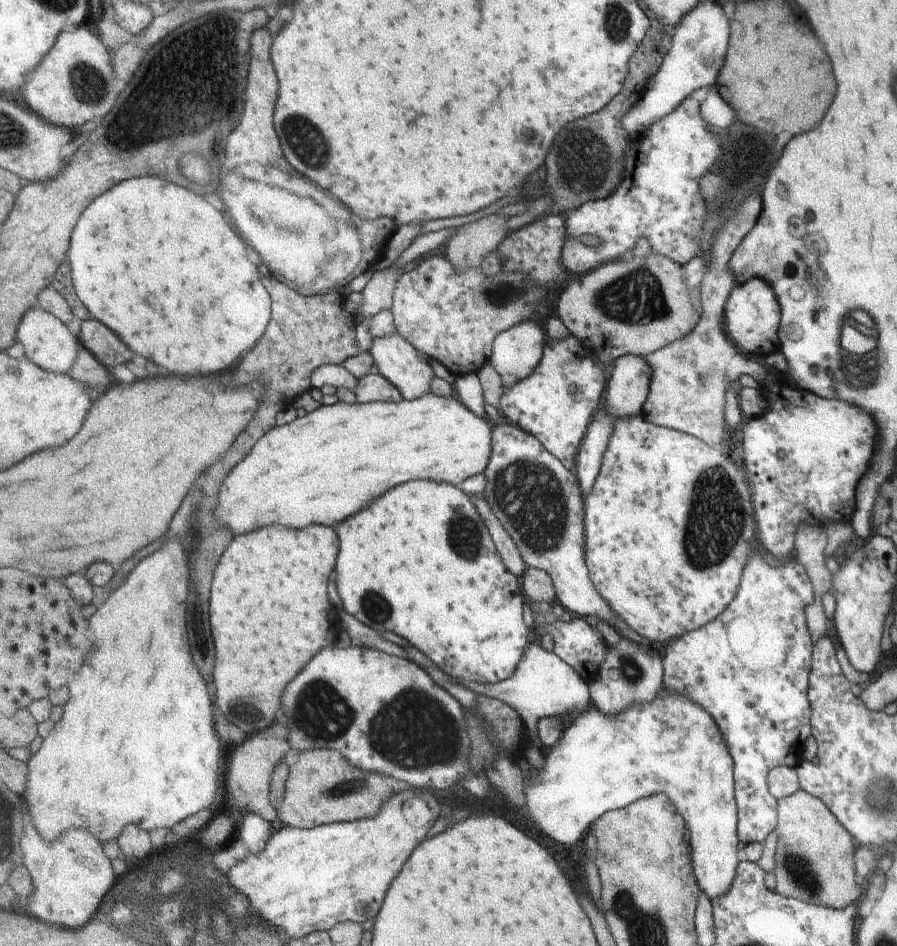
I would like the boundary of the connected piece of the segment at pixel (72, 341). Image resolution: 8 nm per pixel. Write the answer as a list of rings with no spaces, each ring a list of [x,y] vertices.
[[[39,306],[31,309],[24,316],[21,326],[18,328],[18,340],[25,347],[27,358],[37,363],[37,366],[58,375],[70,376],[71,370],[79,358],[79,338],[69,332],[61,319]]]

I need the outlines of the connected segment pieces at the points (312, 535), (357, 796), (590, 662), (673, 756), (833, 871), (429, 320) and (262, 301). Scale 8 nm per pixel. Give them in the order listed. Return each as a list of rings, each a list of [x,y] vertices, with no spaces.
[[[269,525],[262,529],[236,535],[225,554],[220,558],[214,572],[213,596],[211,596],[211,626],[213,626],[213,638],[217,644],[217,666],[215,666],[215,686],[217,686],[217,706],[227,714],[227,718],[250,736],[260,733],[269,727],[276,726],[276,717],[283,710],[282,696],[287,686],[297,675],[313,660],[320,651],[336,644],[338,634],[342,629],[338,611],[329,602],[327,584],[331,578],[339,554],[339,535],[333,527],[325,525],[311,525],[306,529],[290,529],[289,527]]]
[[[313,749],[295,755],[291,761],[283,802],[275,809],[278,820],[290,827],[312,829],[327,823],[373,818],[395,794],[384,774],[366,773],[355,768],[336,750]]]
[[[573,616],[568,621],[555,621],[546,626],[554,638],[554,653],[570,664],[588,683],[598,674],[609,652],[603,633],[592,621]]]
[[[667,687],[661,689],[659,696],[649,704],[637,703],[629,707],[625,712],[615,715],[606,715],[597,709],[593,702],[587,712],[575,715],[573,722],[566,728],[559,744],[556,744],[549,753],[546,754],[544,765],[538,770],[537,776],[526,773],[532,784],[528,787],[524,784],[526,796],[526,810],[528,818],[537,826],[541,832],[565,844],[578,844],[579,840],[585,838],[590,831],[592,824],[604,816],[609,811],[619,810],[632,805],[639,799],[652,797],[654,794],[663,793],[667,795],[675,808],[685,820],[687,826],[687,837],[689,846],[693,846],[693,870],[697,870],[697,882],[701,882],[701,890],[710,898],[720,897],[728,892],[733,880],[736,878],[737,864],[737,837],[735,836],[735,802],[733,802],[733,778],[731,778],[731,757],[725,746],[720,730],[717,728],[713,718],[703,710],[697,703],[689,700],[685,695],[676,691],[670,691]]]
[[[797,789],[792,795],[778,800],[776,812],[776,845],[774,848],[775,888],[773,891],[784,897],[793,897],[806,903],[841,909],[858,902],[863,895],[854,881],[853,854],[855,842],[852,836],[839,824],[839,821],[814,796]]]
[[[430,256],[399,279],[392,311],[400,335],[428,358],[437,360],[453,375],[460,377],[469,373],[477,374],[492,357],[497,335],[531,320],[536,313],[536,306],[545,302],[543,298],[547,298],[547,292],[551,290],[541,287],[530,275],[520,271],[513,273],[503,268],[499,274],[489,277],[483,268],[469,267],[459,272],[447,257]]]
[[[156,176],[135,177],[120,182],[96,198],[85,209],[81,222],[77,223],[77,230],[72,232],[72,244],[67,260],[72,266],[74,287],[81,302],[91,311],[99,322],[108,326],[133,352],[145,356],[147,360],[167,368],[171,374],[179,376],[212,376],[231,368],[239,356],[248,353],[263,337],[272,320],[272,295],[268,287],[261,282],[261,272],[247,256],[245,242],[237,236],[237,232],[229,226],[225,216],[211,206],[211,203],[192,185],[182,187]]]

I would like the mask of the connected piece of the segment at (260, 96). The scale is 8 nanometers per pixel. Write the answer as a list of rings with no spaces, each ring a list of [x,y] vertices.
[[[259,29],[252,36],[252,61],[250,62],[249,86],[246,96],[245,112],[239,126],[229,135],[229,146],[225,157],[225,170],[231,172],[233,168],[255,162],[264,165],[277,166],[289,174],[297,174],[297,170],[287,162],[281,140],[276,129],[276,110],[280,97],[280,82],[276,73],[276,67],[272,61],[272,49],[275,36],[269,30]]]

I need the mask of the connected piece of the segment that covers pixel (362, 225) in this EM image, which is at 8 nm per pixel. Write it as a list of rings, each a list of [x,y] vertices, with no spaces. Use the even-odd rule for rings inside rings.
[[[355,216],[354,224],[359,233],[364,253],[351,278],[367,273],[376,262],[384,257],[389,239],[399,228],[398,224],[395,224],[395,220],[391,220],[391,218],[381,218],[381,220],[375,220],[375,222],[367,222]]]

